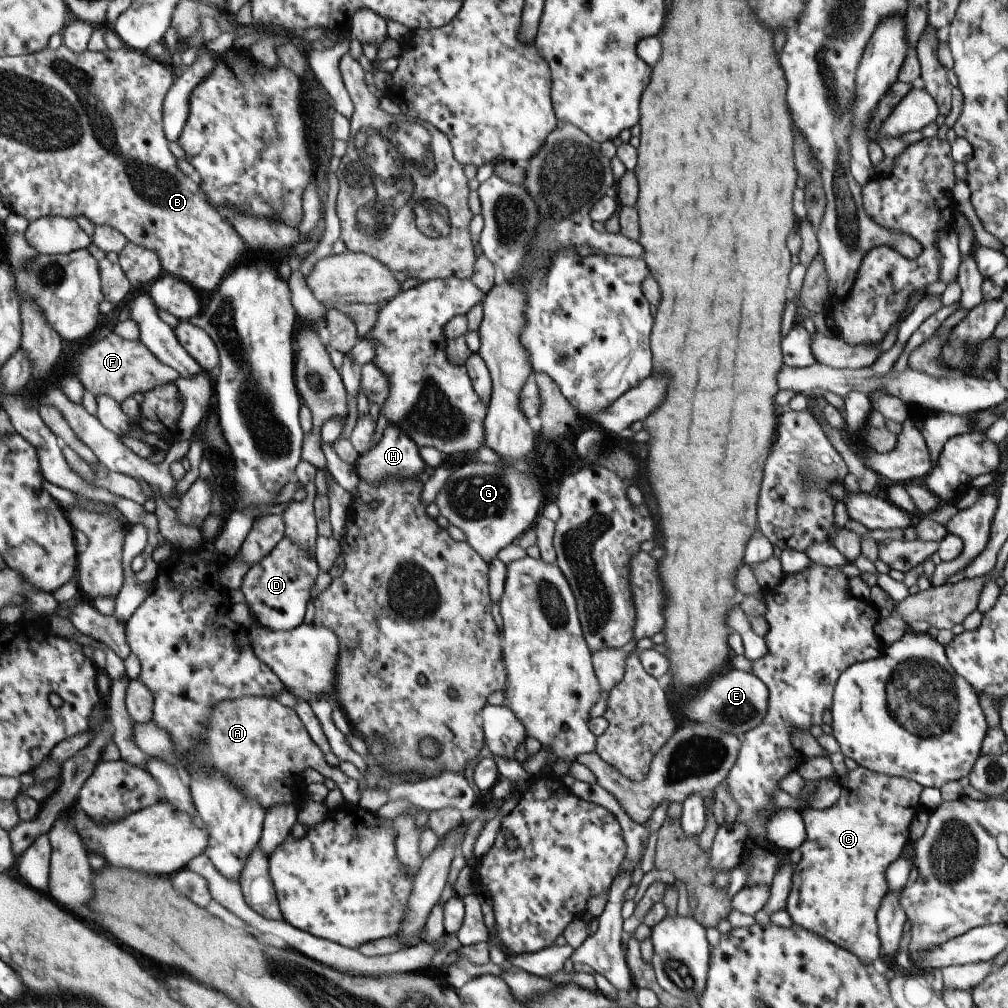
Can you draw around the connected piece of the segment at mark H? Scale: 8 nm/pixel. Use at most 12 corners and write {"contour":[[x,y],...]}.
{"contour":[[396,424],[358,455],[359,479],[425,480],[418,446]]}

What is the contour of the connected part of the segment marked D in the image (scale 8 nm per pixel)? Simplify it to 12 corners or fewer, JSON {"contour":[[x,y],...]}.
{"contour":[[282,536],[240,590],[254,622],[303,623],[319,571]]}

